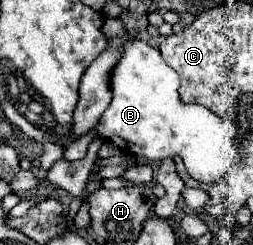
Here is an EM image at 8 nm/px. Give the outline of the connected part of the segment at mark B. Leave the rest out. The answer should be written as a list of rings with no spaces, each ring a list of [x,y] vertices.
[[[132,41],[128,49],[124,51],[124,57],[118,61],[118,65],[112,71],[112,103],[100,117],[98,125],[98,135],[112,141],[114,145],[120,147],[120,151],[128,151],[136,157],[144,157],[150,161],[164,161],[172,159],[174,155],[180,155],[184,159],[184,165],[188,167],[188,173],[202,183],[216,181],[222,177],[230,167],[236,157],[236,147],[234,147],[234,129],[232,121],[224,121],[216,117],[210,109],[202,105],[186,105],[180,101],[180,77],[178,73],[166,65],[162,59],[160,51],[150,47],[144,41]]]

